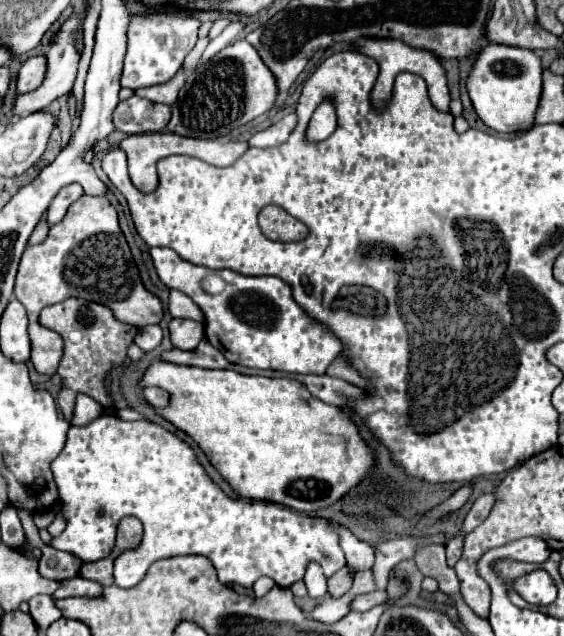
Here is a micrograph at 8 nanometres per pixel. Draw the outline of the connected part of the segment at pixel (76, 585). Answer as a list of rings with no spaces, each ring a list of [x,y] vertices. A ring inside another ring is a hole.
[[[80,575],[64,581],[64,587],[58,587],[54,593],[54,599],[66,599],[66,597],[98,597],[102,595],[102,585],[98,581],[84,579]]]

